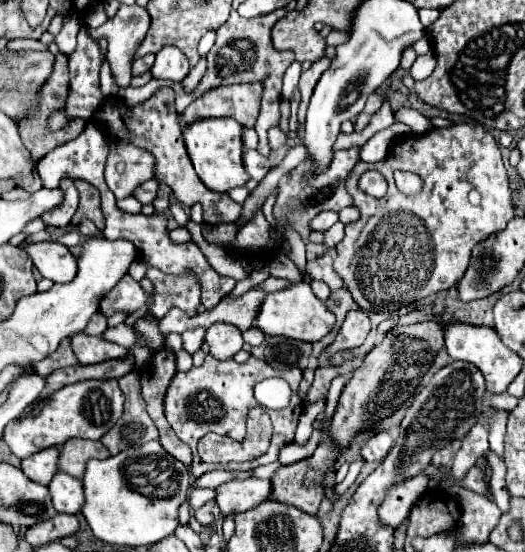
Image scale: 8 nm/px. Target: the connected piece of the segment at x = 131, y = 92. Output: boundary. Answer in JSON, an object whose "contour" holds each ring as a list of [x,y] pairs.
{"contour":[[[151,80],[149,84],[145,84],[145,86],[141,86],[141,88],[123,88],[123,90],[119,90],[119,96],[123,98],[123,102],[127,104],[127,106],[135,106],[135,104],[141,104],[141,102],[145,102],[145,100],[149,100],[159,88],[163,88],[165,86],[165,80]]]}

